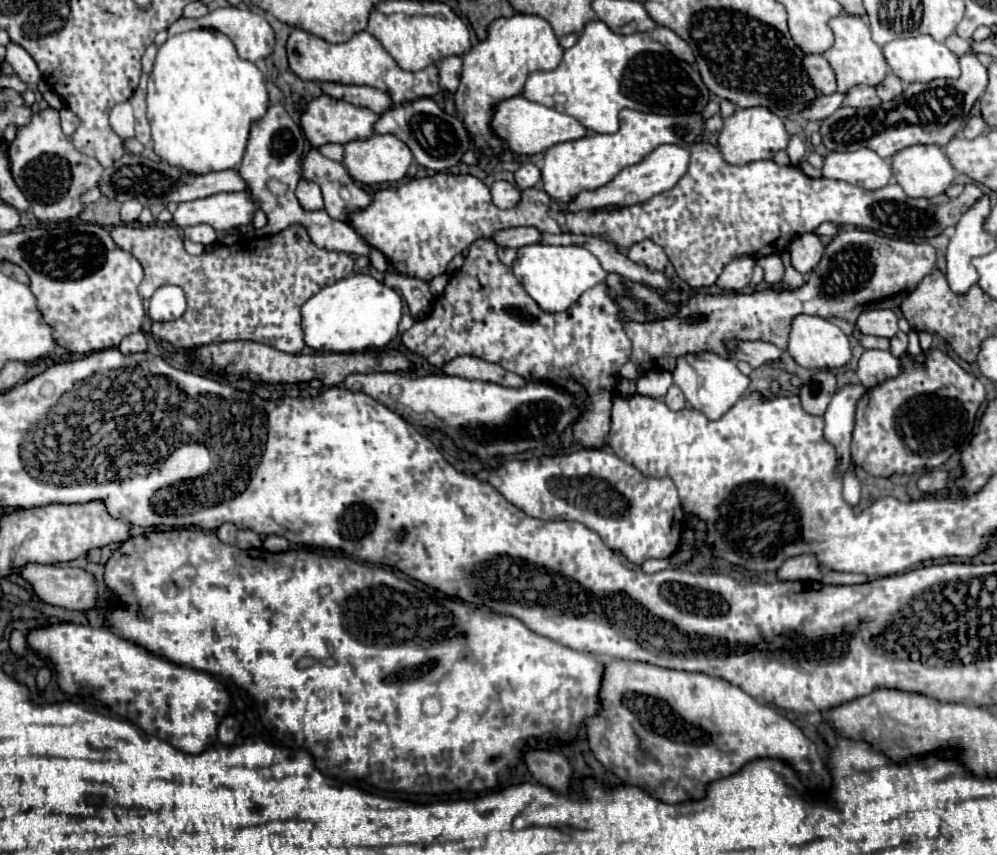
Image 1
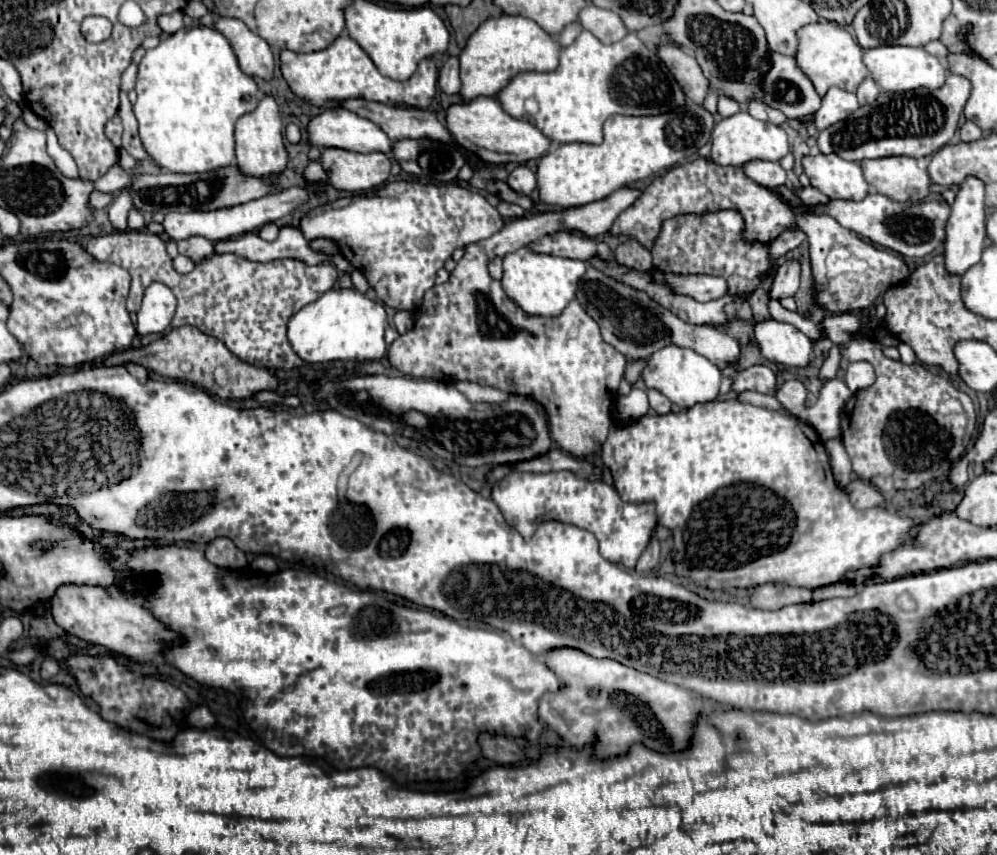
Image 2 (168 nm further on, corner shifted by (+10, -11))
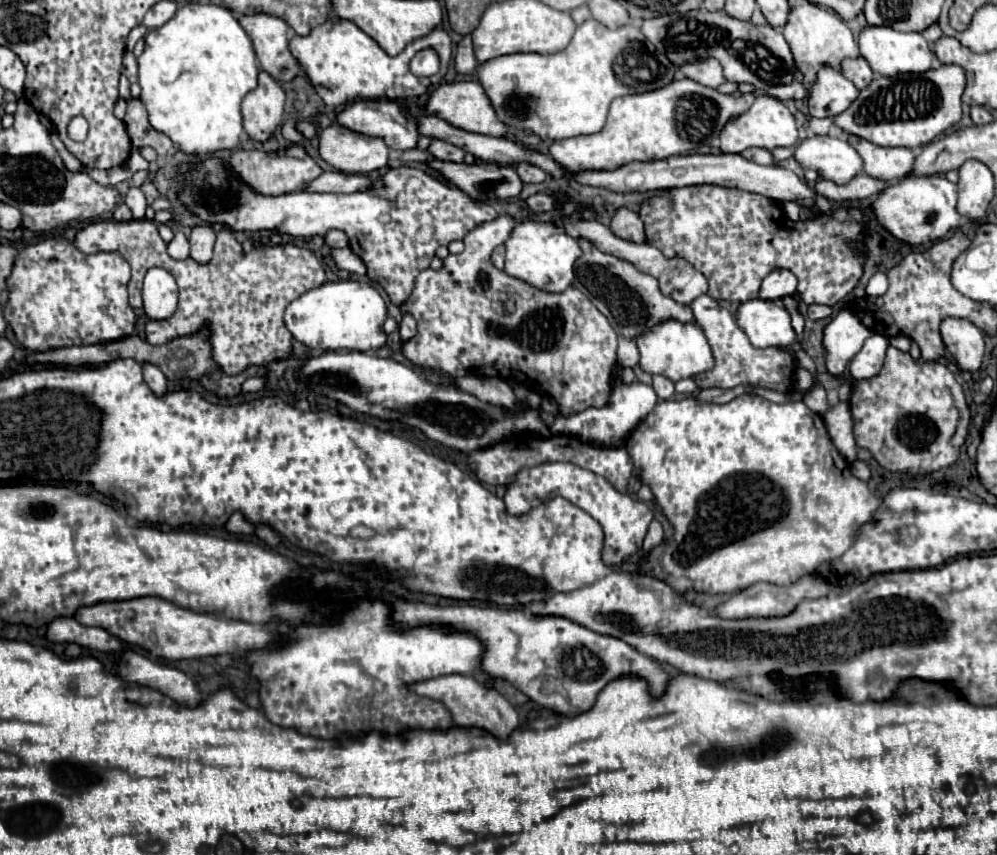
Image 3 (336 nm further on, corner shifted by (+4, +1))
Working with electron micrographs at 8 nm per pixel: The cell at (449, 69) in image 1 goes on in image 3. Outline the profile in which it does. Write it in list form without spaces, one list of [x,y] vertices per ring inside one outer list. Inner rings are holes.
[[[465,35],[459,45],[457,45],[457,53],[455,53],[455,69],[461,75],[471,75],[477,69],[477,59],[473,55],[473,47],[471,47],[471,37]]]

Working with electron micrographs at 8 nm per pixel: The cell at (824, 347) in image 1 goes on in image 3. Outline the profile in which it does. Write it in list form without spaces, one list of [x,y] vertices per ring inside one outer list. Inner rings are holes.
[[[753,299],[741,303],[737,323],[743,327],[753,347],[801,349],[801,337],[795,333],[789,313],[775,301]]]

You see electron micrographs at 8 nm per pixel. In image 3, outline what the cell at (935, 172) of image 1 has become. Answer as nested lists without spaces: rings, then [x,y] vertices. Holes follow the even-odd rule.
[[[853,135],[849,137],[849,143],[855,147],[855,151],[859,151],[863,169],[873,179],[895,183],[913,173],[915,155],[907,147],[875,147],[873,143]]]

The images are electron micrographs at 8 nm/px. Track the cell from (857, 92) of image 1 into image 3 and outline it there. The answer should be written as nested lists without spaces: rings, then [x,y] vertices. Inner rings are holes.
[[[831,67],[819,71],[819,79],[809,91],[811,117],[835,117],[843,113],[859,95],[859,89],[841,73]]]

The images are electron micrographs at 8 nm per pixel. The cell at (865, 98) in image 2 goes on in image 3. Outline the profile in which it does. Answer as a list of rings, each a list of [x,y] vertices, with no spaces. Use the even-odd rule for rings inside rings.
[[[863,57],[847,59],[847,63],[843,63],[843,75],[851,79],[857,85],[857,89],[865,89],[873,81],[873,69]]]

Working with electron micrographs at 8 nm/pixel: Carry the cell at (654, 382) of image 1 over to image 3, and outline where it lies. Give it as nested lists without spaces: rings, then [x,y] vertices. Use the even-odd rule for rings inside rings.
[[[619,383],[613,387],[609,405],[605,407],[589,407],[573,417],[563,417],[559,415],[555,419],[555,423],[551,425],[551,431],[557,433],[565,433],[565,435],[575,435],[587,443],[595,443],[599,447],[621,447],[627,439],[627,435],[639,425],[639,421],[643,421],[647,417],[647,413],[655,407],[657,403],[657,395],[653,391],[651,385],[645,383]]]

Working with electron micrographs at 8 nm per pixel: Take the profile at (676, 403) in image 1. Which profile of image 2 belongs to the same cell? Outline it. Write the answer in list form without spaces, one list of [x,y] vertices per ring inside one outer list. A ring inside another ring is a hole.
[[[649,389],[647,395],[649,395],[649,405],[651,405],[651,409],[653,409],[655,413],[661,413],[661,415],[663,415],[663,413],[669,413],[669,411],[673,409],[671,401],[669,401],[661,391]]]

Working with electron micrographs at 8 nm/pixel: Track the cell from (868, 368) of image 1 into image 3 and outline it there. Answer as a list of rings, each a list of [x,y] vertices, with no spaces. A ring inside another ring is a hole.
[[[883,335],[869,337],[865,341],[863,349],[853,357],[853,361],[849,365],[853,379],[869,379],[869,377],[877,375],[883,367],[887,345],[889,345],[889,341]]]

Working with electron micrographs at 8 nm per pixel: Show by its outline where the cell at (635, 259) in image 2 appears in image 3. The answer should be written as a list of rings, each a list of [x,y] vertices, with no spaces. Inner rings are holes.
[[[619,209],[609,227],[621,239],[627,239],[633,243],[645,243],[647,241],[643,221],[639,219],[637,213],[633,213],[629,209]]]

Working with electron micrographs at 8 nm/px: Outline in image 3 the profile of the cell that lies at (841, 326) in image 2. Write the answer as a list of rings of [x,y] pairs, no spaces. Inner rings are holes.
[[[809,305],[811,319],[829,319],[831,315],[833,315],[833,309],[827,305]]]

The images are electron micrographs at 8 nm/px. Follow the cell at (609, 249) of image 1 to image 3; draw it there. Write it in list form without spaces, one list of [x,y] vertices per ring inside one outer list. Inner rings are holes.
[[[707,293],[697,297],[697,301],[693,301],[689,307],[697,319],[697,325],[705,331],[705,337],[707,337],[707,341],[713,349],[715,361],[717,361],[715,367],[711,371],[707,371],[707,375],[695,377],[695,381],[703,389],[707,389],[707,387],[731,389],[741,383],[749,383],[749,385],[757,385],[757,387],[773,389],[773,391],[781,391],[781,393],[793,389],[795,361],[789,351],[779,349],[779,347],[767,347],[767,349],[753,347],[747,339],[747,335],[743,333],[743,329],[735,323],[735,315],[729,309],[725,309],[723,305],[719,305],[719,301]],[[786,365],[787,373],[785,373]]]

